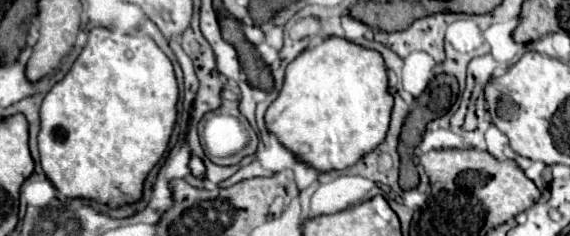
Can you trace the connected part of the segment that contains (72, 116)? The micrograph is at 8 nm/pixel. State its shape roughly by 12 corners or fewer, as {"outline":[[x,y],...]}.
{"outline":[[93,28],[41,104],[65,198],[141,200],[177,120],[149,36]]}

